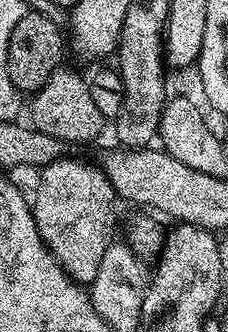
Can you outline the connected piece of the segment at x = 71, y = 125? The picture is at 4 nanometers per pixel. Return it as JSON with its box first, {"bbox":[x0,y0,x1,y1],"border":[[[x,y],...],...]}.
{"bbox":[30,69,106,145],"border":[[[57,69],[48,78],[46,85],[42,85],[42,89],[38,89],[31,96],[30,123],[35,130],[59,139],[65,145],[88,143],[103,133],[106,120],[102,113],[98,113],[98,105],[94,105],[94,97],[90,97],[88,79],[80,76],[76,71],[64,70]]]}

